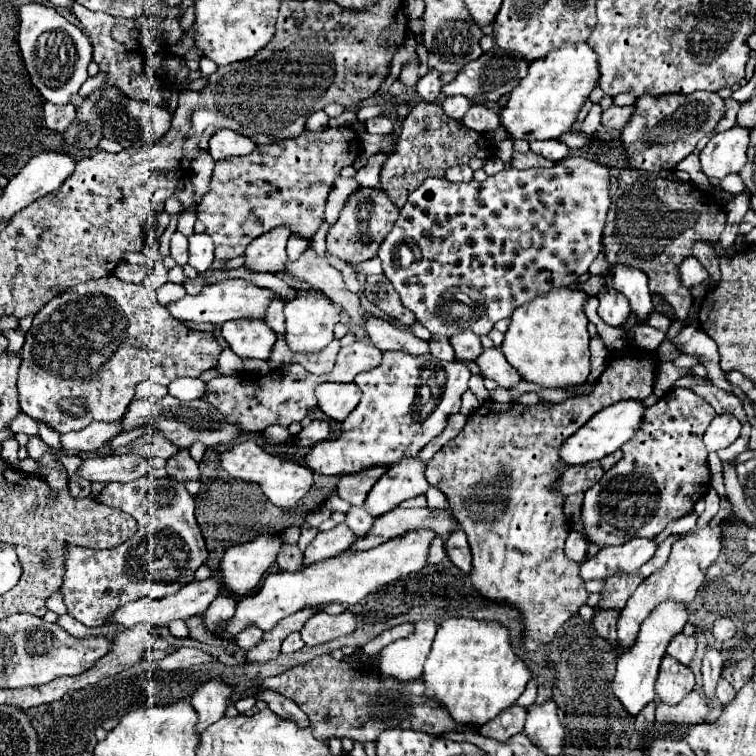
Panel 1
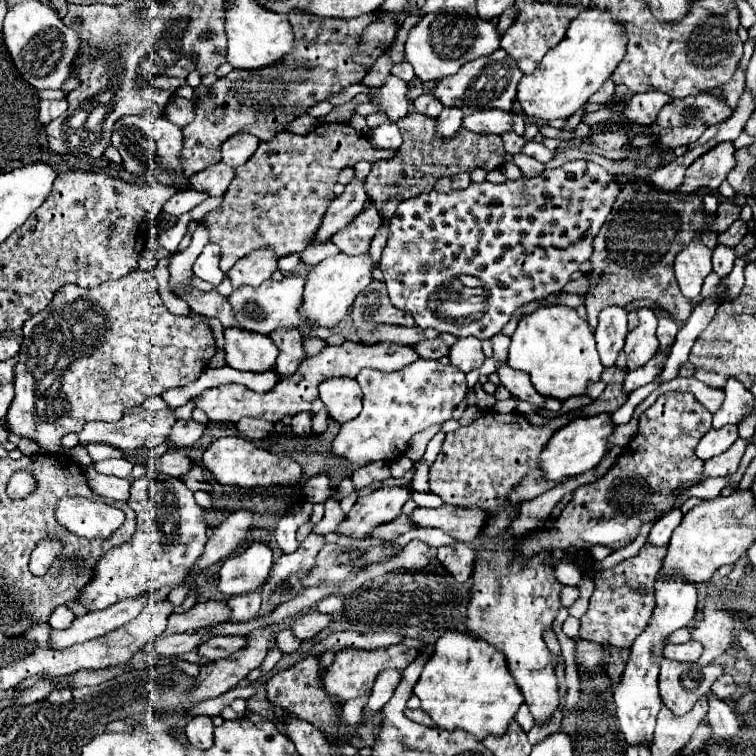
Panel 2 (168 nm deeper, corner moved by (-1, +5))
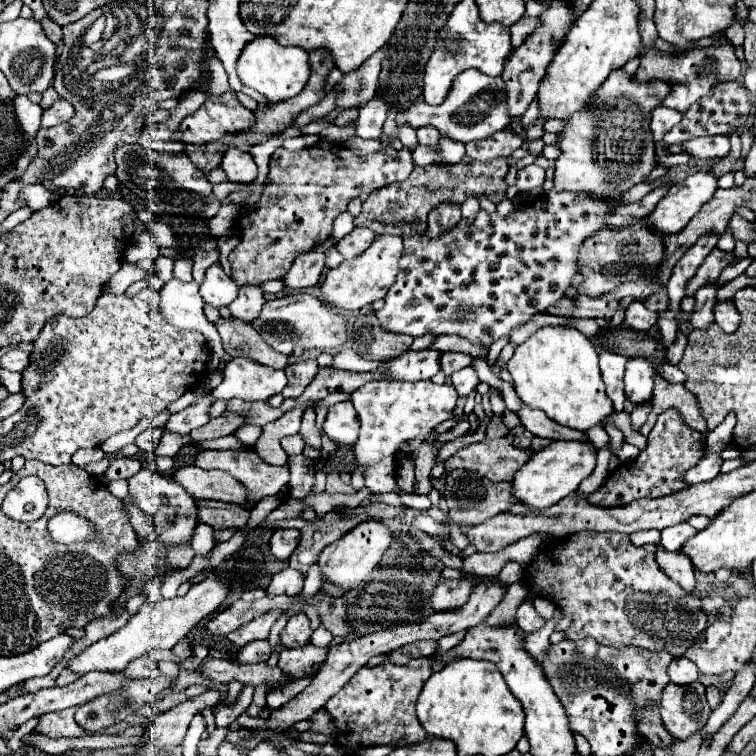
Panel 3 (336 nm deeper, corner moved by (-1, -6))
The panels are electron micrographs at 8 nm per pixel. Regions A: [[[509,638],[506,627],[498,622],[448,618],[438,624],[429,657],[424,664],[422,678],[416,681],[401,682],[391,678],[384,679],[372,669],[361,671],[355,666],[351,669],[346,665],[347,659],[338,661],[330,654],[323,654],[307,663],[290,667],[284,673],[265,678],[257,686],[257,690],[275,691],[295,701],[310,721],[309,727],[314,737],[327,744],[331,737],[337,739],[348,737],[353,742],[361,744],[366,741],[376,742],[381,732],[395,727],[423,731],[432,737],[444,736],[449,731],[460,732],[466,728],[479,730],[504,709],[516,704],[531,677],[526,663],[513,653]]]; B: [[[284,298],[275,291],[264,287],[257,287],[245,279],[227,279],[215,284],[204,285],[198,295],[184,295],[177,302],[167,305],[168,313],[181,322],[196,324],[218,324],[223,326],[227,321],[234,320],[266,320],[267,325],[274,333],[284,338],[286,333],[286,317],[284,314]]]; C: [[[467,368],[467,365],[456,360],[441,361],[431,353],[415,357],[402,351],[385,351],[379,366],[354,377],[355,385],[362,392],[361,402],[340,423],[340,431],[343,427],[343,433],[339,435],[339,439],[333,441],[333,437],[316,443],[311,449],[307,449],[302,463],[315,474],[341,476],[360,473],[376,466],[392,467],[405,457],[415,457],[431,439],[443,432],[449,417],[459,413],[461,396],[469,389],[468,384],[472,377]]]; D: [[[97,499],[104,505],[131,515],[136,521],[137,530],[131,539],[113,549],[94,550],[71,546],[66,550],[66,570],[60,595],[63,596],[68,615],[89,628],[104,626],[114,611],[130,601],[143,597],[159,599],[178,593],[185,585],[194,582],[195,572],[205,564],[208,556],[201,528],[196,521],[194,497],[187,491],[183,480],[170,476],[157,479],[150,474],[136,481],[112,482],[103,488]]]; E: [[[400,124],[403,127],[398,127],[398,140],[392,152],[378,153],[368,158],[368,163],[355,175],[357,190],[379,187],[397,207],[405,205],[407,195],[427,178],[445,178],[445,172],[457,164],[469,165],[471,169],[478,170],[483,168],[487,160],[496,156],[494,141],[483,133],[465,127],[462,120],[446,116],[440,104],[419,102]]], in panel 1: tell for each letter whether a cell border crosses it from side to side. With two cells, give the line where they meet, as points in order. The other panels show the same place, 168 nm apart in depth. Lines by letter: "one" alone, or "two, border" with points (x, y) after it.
A: two, border (422, 678), (424, 683), (422, 692), (427, 697), (434, 699), (462, 729)
B: two, border (283, 300), (276, 297), (270, 302), (264, 316), (265, 319)
C: one
D: one
E: two, border (390, 152), (380, 167), (379, 186)

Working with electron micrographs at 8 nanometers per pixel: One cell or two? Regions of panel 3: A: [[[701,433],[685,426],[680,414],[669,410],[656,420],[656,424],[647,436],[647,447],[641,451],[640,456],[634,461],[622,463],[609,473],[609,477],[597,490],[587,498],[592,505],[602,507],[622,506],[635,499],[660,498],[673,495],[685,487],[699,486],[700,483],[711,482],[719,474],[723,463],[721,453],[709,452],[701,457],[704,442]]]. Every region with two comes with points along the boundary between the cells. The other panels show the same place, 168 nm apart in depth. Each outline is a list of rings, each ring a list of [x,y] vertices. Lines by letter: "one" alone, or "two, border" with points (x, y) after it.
A: two, border (701, 457), (682, 476), (683, 483), (686, 486)

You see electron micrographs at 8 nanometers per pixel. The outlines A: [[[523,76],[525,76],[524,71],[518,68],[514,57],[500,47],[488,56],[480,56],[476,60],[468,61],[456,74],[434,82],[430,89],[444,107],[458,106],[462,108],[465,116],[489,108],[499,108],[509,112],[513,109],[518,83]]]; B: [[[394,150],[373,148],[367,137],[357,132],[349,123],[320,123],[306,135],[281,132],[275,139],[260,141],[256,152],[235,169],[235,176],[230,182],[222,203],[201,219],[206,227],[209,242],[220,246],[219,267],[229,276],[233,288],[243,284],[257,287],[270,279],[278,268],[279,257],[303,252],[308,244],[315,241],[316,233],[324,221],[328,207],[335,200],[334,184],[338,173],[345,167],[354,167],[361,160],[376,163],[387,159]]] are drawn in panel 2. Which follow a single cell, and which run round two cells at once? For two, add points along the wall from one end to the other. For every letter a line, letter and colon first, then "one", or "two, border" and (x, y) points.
A: one
B: two, border (279, 256), (269, 246), (258, 247), (243, 255), (227, 273)

